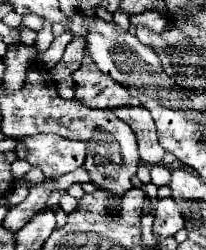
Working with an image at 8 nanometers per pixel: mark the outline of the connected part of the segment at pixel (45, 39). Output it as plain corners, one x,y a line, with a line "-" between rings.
44,20
44,28
42,28
42,32
38,32
38,36
36,36
36,48
38,48
38,52
44,52
44,50
50,48
50,44
52,44
52,40
54,40
50,28
52,28
52,24

